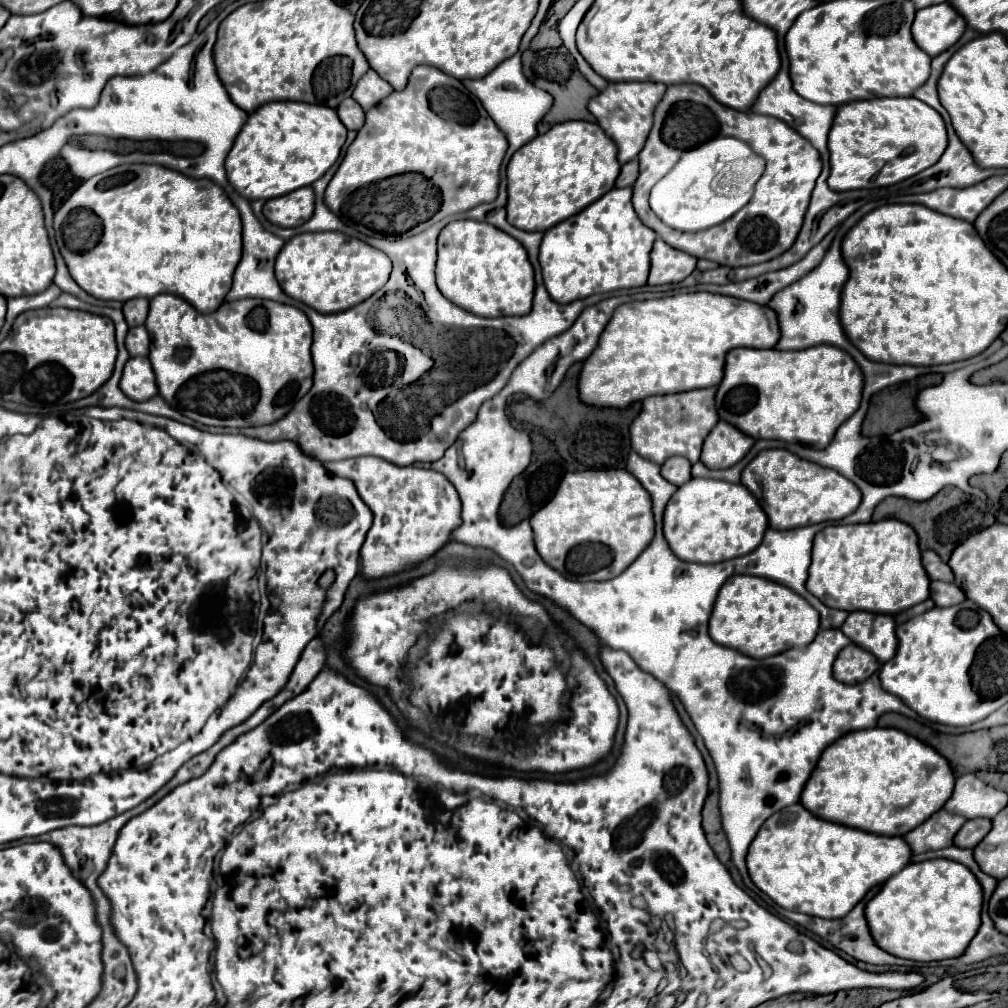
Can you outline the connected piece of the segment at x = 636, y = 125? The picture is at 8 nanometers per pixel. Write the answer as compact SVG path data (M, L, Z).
M609 82L609 86L589 102L589 112L597 118L603 132L617 144L619 156L639 156L651 132L653 112L665 90L667 86L659 82Z

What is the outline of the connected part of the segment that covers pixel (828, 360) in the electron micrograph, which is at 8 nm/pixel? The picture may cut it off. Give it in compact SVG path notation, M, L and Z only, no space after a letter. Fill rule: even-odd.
M821 344L807 350L733 348L727 352L725 376L717 390L717 410L723 420L751 438L801 442L827 448L837 428L859 410L863 372L847 352Z

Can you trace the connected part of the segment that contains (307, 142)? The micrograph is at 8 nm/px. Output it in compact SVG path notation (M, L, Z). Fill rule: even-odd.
M277 100L249 114L225 160L227 180L247 200L277 198L319 180L339 158L347 128L325 104Z

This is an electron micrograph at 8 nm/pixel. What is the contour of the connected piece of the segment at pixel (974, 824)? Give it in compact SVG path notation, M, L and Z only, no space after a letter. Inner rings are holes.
M973 818L963 824L963 828L955 836L955 846L959 848L975 848L991 830L989 818Z

